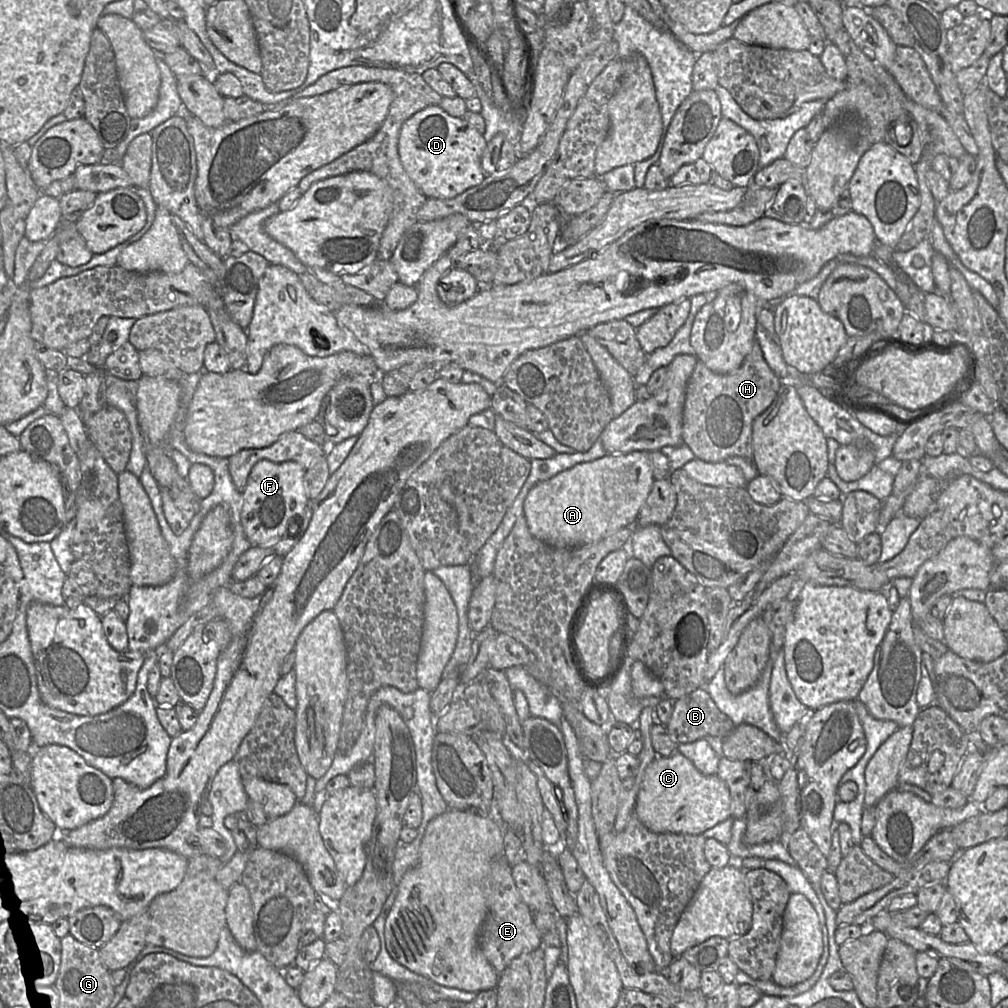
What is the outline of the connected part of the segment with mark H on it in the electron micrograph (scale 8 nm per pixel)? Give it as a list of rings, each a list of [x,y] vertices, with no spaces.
[[[757,341],[746,355],[741,366],[733,373],[718,374],[711,371],[698,360],[686,388],[683,409],[682,439],[694,453],[695,459],[716,463],[726,461],[733,456],[753,460],[752,424],[756,417],[771,406],[782,385],[764,359],[763,352]]]

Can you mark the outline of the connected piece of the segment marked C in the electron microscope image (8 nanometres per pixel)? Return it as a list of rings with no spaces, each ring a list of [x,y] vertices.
[[[676,751],[668,757],[657,756],[649,764],[636,797],[634,813],[645,827],[655,833],[701,835],[731,817],[730,791],[716,774],[702,774],[687,757]]]

